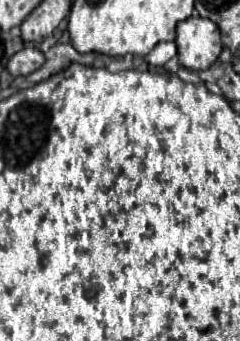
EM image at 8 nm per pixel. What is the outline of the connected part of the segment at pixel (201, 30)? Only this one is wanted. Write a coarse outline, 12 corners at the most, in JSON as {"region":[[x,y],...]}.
{"region":[[199,16],[177,24],[179,64],[211,68],[223,50],[217,24]]}

